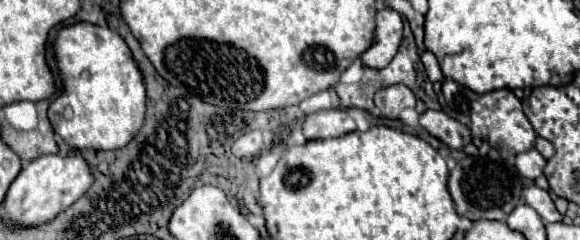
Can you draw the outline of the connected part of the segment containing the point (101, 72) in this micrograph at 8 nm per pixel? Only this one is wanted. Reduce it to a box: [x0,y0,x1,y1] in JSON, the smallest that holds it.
[48,23,146,151]

